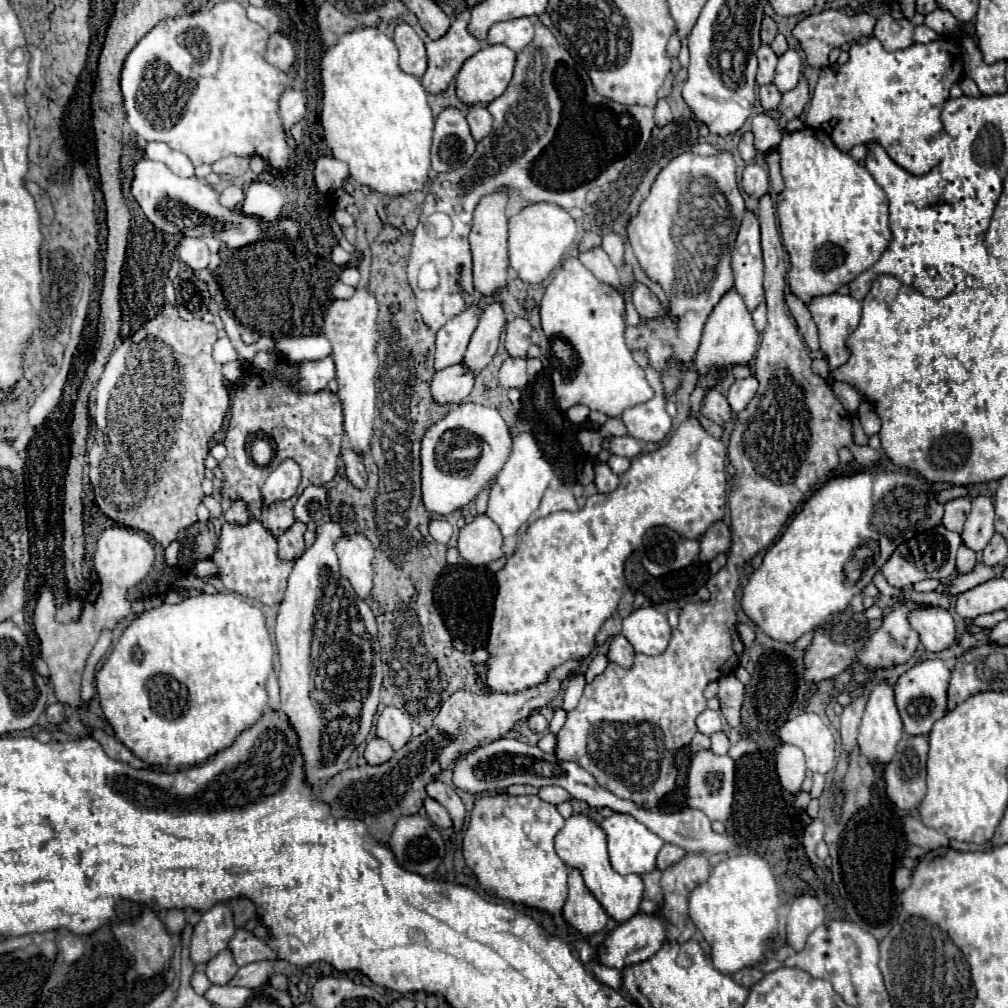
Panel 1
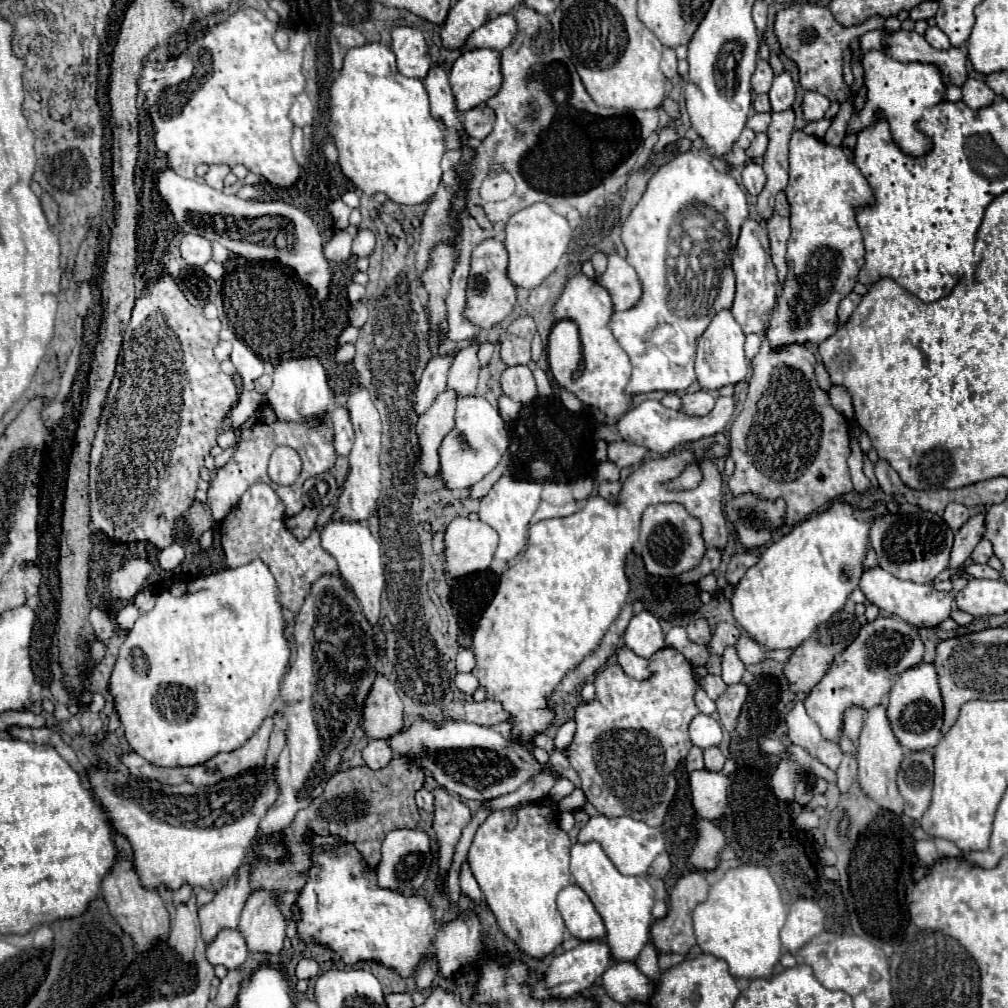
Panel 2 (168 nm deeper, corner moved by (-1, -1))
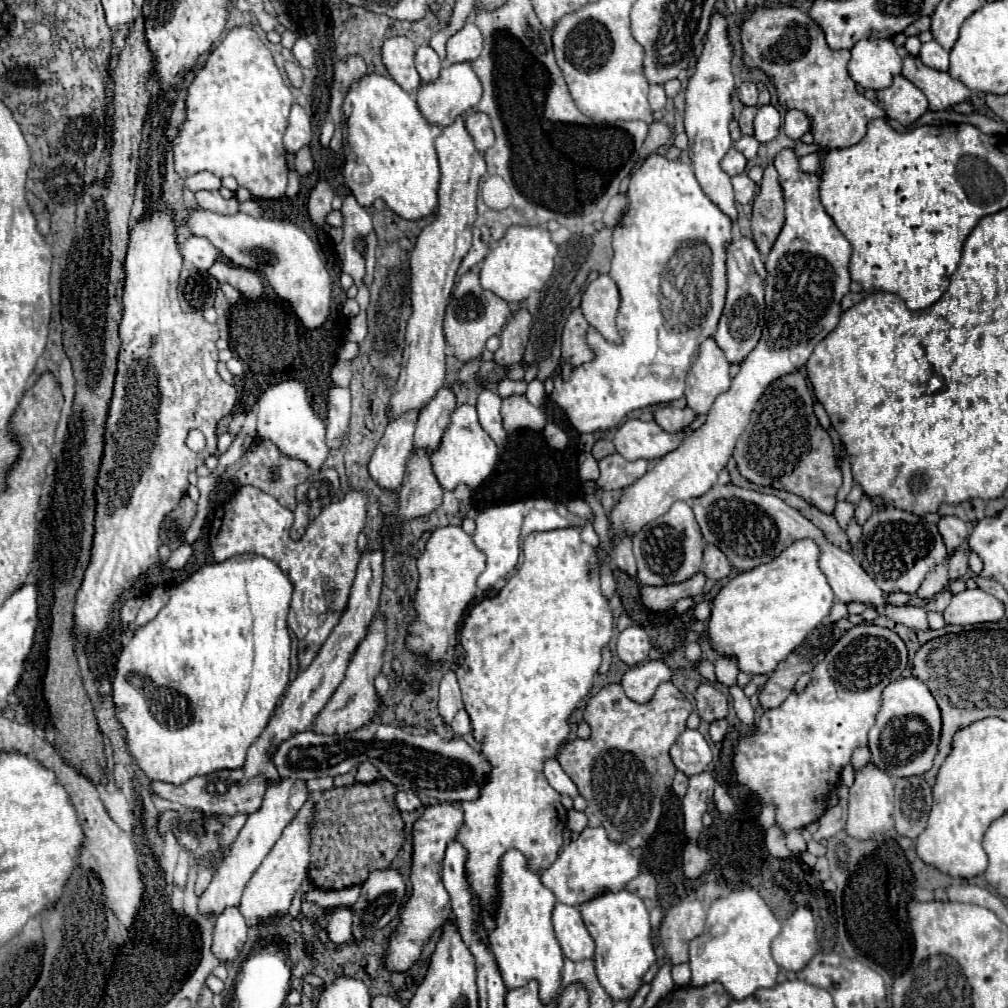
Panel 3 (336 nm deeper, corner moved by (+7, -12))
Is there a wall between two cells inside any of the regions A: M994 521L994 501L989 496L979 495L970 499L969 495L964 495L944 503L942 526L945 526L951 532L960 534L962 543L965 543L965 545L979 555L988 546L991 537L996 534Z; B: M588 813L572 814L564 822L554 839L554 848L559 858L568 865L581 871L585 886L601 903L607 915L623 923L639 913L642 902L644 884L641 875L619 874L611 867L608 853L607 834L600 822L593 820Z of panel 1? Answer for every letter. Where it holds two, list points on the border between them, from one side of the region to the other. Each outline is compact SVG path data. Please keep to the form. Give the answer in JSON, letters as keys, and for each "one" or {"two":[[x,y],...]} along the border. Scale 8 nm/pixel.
{"A":{"two":[[972,499],[971,508],[964,522],[961,534]]},"B":"one"}

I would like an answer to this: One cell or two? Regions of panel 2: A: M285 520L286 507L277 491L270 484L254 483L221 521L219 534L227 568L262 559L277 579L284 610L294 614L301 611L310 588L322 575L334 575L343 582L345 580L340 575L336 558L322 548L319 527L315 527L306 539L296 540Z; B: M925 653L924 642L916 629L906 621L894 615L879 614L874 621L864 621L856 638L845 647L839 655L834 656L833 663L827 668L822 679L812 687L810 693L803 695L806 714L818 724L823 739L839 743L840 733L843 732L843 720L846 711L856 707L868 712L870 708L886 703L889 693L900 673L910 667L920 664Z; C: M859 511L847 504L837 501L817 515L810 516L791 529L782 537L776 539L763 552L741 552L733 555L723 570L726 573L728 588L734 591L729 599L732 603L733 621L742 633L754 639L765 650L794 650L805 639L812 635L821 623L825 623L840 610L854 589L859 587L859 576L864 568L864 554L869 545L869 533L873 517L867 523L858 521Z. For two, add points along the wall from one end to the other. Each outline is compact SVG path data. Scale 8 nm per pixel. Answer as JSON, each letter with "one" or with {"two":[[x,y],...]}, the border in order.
{"A":"one","B":"one","C":{"two":[[758,554],[757,560],[731,588]]}}

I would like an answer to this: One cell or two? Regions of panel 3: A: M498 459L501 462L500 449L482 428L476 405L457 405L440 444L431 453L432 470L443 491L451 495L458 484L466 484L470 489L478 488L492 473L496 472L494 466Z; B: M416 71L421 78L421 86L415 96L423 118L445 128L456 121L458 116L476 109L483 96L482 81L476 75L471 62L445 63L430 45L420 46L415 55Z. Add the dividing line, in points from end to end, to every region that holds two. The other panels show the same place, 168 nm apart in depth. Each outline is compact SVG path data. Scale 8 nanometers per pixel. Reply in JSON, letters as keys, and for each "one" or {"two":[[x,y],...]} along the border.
{"A":"one","B":{"two":[[444,62],[437,78],[432,82],[421,85]]}}

